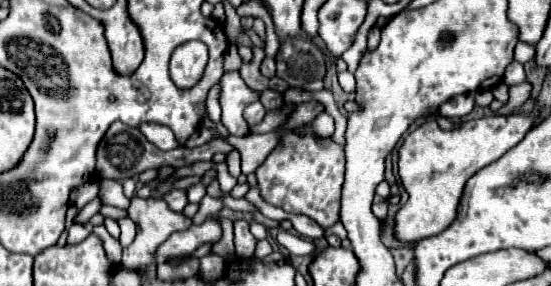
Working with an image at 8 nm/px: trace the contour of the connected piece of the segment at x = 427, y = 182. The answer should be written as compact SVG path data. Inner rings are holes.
M511 114L505 118L461 122L455 126L455 134L451 134L451 130L441 130L433 118L427 118L399 148L399 178L409 194L409 202L401 206L395 216L393 236L403 244L411 244L443 232L455 220L465 182L477 170L489 166L507 150L517 146L531 128L533 118Z

